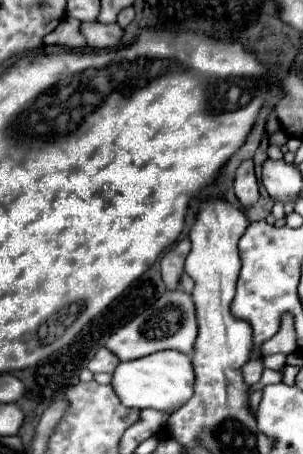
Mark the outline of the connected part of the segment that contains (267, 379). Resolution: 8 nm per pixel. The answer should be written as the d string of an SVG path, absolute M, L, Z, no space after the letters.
M265 369L261 380L255 384L255 386L249 386L249 394L255 392L255 390L262 390L266 385L276 384L279 382L281 382L281 372Z

